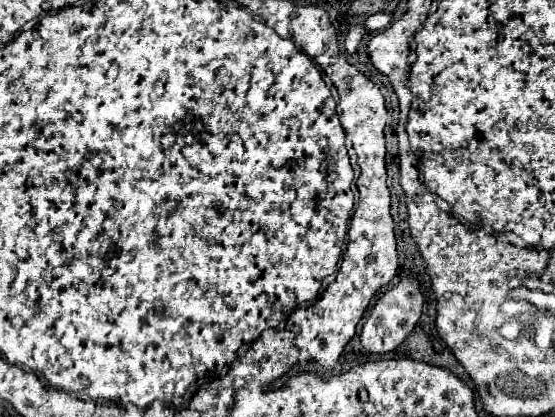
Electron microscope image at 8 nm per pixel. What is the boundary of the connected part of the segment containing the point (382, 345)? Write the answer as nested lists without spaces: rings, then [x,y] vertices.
[[[405,278],[399,284],[395,284],[393,290],[387,290],[377,300],[377,304],[373,306],[367,322],[363,324],[363,332],[361,332],[363,348],[367,352],[373,352],[373,354],[385,354],[385,352],[395,350],[407,338],[407,334],[415,328],[415,324],[421,316],[421,310],[423,310],[423,302],[425,300],[423,300],[423,294],[419,290],[417,280]]]

